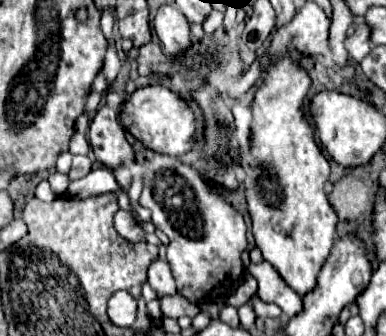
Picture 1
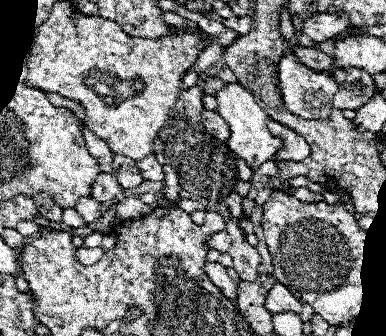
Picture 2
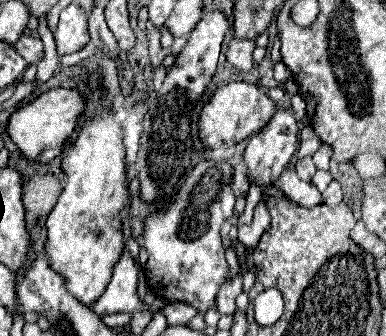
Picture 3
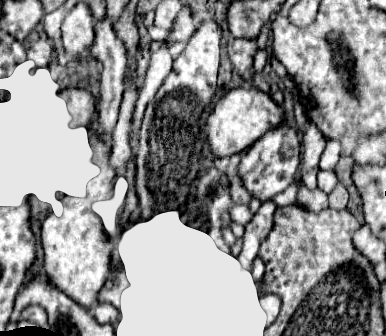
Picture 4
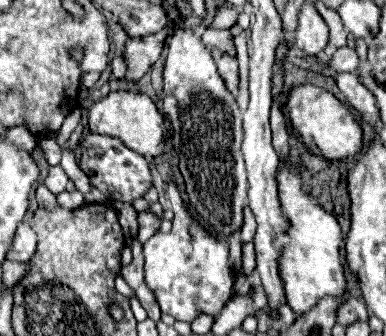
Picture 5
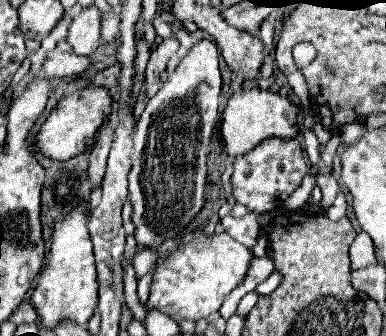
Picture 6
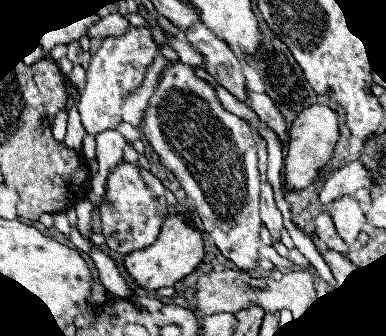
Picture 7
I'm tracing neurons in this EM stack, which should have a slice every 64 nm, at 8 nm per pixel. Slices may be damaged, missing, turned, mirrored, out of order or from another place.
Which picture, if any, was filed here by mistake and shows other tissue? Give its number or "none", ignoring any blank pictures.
2

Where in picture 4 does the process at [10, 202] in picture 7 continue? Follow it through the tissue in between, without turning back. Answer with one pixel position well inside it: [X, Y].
[374, 250]

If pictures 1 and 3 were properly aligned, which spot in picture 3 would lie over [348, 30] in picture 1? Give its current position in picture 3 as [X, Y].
[35, 32]

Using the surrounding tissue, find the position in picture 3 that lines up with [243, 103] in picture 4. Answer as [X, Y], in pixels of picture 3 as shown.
[245, 97]

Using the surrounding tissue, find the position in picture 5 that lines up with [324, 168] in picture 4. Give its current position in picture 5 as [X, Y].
[59, 166]

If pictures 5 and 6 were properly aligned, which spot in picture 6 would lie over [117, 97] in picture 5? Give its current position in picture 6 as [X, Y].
[261, 95]

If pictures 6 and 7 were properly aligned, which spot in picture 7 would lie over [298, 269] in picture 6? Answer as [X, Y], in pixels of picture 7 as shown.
[47, 151]

